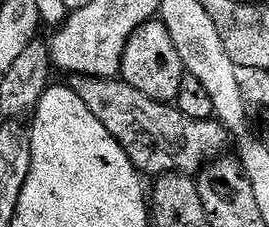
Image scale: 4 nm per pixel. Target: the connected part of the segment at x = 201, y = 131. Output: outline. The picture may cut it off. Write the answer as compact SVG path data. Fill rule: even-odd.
M89 75L67 76L66 86L86 104L86 109L106 125L106 133L122 145L126 157L140 172L141 176L162 175L195 176L205 165L221 158L230 142L228 130L215 118L194 121L186 117L175 105L159 103L146 93L138 93L129 83L115 79L95 79Z

